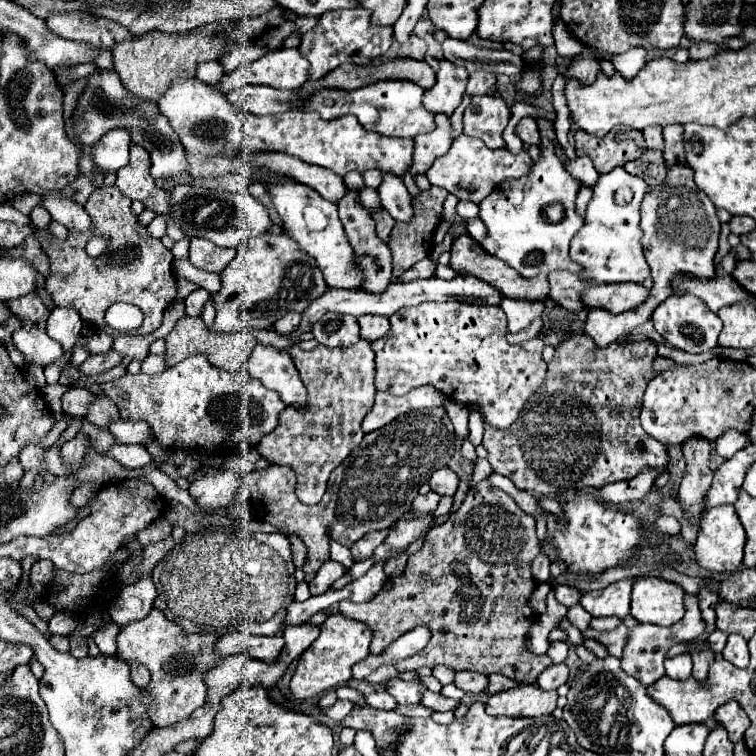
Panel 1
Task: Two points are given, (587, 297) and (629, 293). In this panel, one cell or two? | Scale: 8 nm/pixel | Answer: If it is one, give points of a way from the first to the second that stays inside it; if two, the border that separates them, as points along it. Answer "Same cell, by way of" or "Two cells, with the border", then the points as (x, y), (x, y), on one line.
Same cell, by way of (596, 293)

